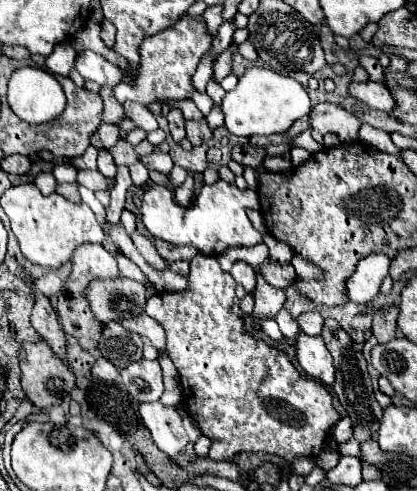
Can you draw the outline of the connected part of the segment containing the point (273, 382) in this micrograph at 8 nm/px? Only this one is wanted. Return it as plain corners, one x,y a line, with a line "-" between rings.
197,253
191,261
191,271
189,271
189,285
185,291
179,291
179,293
157,293
153,297
147,299
147,313
157,319
165,331
167,331
167,351
169,351
169,357
173,359
177,371
179,371
179,379
181,379
181,385
183,385
183,399
185,399
185,405
187,405
187,411
189,411
189,417
201,427
201,431
211,437
211,451
209,451
209,457
211,459
231,459
235,453
241,453
241,451
261,451
261,453
271,453
271,455
279,455
281,459
285,459
287,463
293,463
297,457
309,457
309,459
317,459
325,447
325,441
327,441
327,435
331,431
331,427
339,421
339,413
335,411
333,407
333,399
331,399
331,393
329,389
311,379
311,377
303,377
295,367
293,363
287,359
287,355
271,345
267,345
265,341
261,339
255,339
253,335
249,335
245,331
245,323
239,315
235,315
231,311
233,307
233,299
235,299
235,281
229,273
221,271
219,263
215,257
211,255
203,255
203,253

